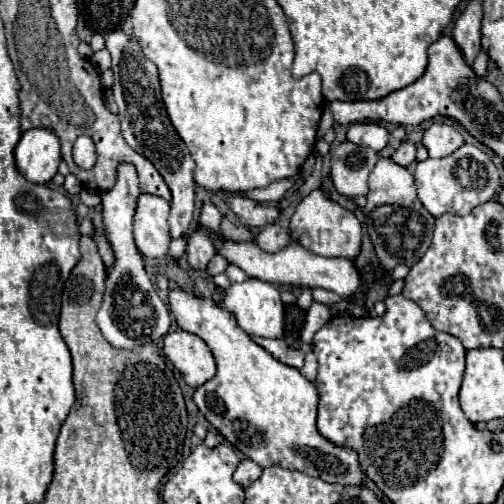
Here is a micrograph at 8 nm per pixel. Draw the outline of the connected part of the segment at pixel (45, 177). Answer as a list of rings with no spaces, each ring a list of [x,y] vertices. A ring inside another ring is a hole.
[[[32,128],[22,132],[20,142],[14,150],[18,172],[34,184],[46,184],[58,172],[62,160],[60,140],[52,130]]]

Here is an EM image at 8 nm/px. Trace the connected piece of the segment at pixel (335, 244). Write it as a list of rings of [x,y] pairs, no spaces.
[[[314,190],[310,196],[306,196],[300,202],[300,206],[296,208],[296,212],[290,220],[290,232],[292,232],[292,238],[300,246],[304,246],[306,250],[310,250],[312,254],[318,254],[318,256],[354,258],[360,252],[362,232],[360,232],[358,218],[352,212],[338,206],[336,202],[328,200],[322,194],[322,190]]]

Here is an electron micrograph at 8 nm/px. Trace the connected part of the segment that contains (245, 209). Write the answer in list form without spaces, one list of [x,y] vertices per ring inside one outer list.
[[[228,194],[226,204],[228,204],[228,208],[234,210],[234,214],[236,214],[236,216],[242,220],[242,224],[246,224],[246,226],[270,224],[270,222],[278,220],[278,216],[280,216],[278,208],[260,206],[258,202],[246,198],[244,194]]]

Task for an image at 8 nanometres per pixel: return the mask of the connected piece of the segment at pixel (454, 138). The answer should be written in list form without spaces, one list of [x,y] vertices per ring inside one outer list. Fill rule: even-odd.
[[[432,124],[424,132],[422,144],[426,146],[432,158],[444,158],[444,156],[450,156],[454,150],[458,150],[464,144],[464,138],[456,128],[448,124]]]

